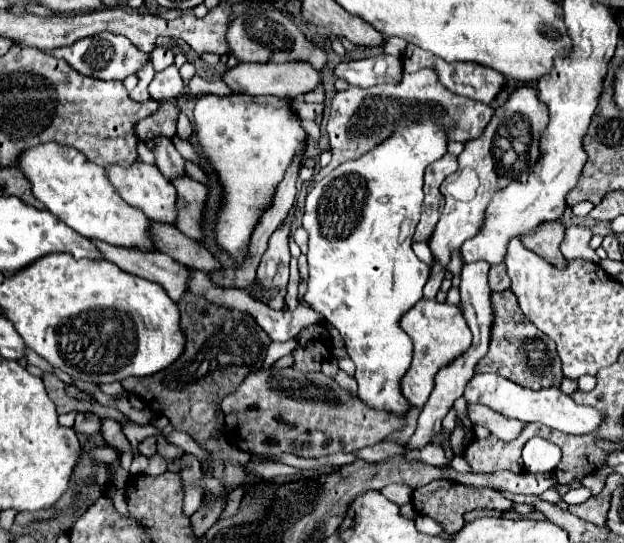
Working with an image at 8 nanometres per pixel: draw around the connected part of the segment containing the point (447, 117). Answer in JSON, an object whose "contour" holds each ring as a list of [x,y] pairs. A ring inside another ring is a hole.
{"contour":[[[421,69],[411,75],[403,75],[403,79],[395,85],[375,85],[375,87],[349,87],[347,91],[339,91],[331,101],[331,113],[329,113],[329,141],[333,159],[327,167],[323,167],[315,181],[331,173],[335,167],[349,159],[359,159],[373,147],[377,147],[381,141],[389,139],[395,131],[403,129],[411,123],[423,123],[433,121],[441,127],[445,127],[445,133],[451,141],[469,141],[479,137],[479,133],[485,129],[493,115],[493,107],[487,103],[479,103],[467,97],[459,97],[455,93],[449,93],[439,83],[439,77],[433,69]]]}

